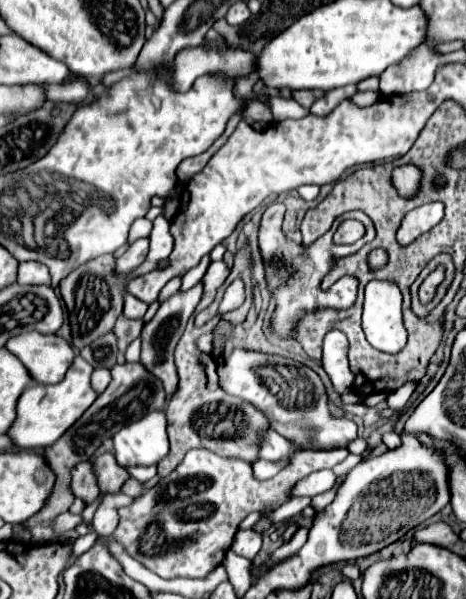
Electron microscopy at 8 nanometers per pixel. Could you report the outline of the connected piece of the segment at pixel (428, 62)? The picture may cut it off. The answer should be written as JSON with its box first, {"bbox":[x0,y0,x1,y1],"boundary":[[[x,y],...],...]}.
{"bbox":[379,45,447,93],"boundary":[[[427,45],[415,47],[401,63],[387,67],[379,79],[385,81],[385,93],[423,91],[433,83],[439,65],[447,65],[447,55],[431,53]]]}

